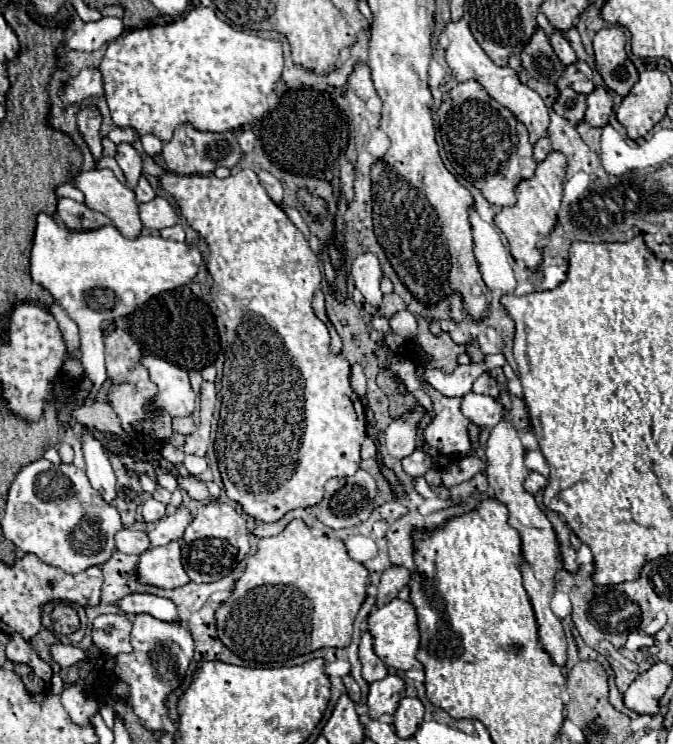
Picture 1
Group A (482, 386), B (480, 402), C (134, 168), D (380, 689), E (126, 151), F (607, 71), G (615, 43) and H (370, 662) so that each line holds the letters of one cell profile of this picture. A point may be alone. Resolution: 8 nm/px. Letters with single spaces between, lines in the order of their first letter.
A
B
C E
D
F G
H

